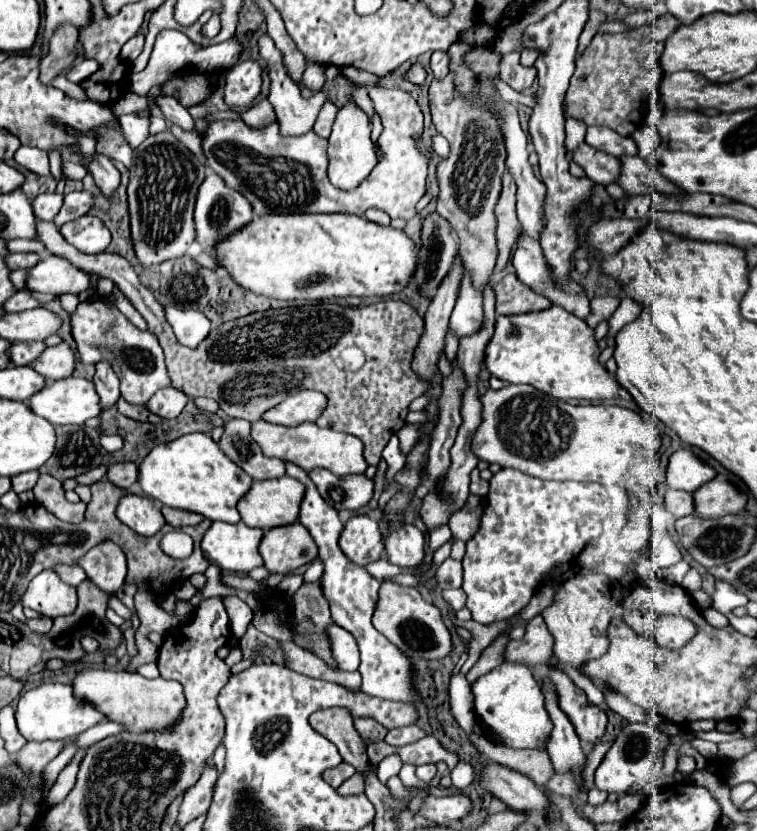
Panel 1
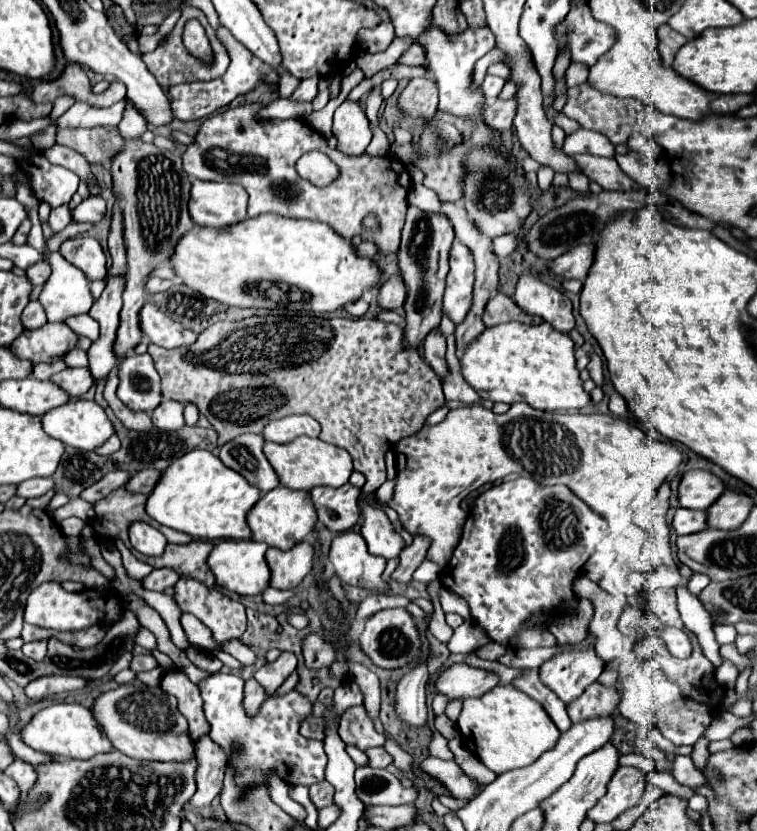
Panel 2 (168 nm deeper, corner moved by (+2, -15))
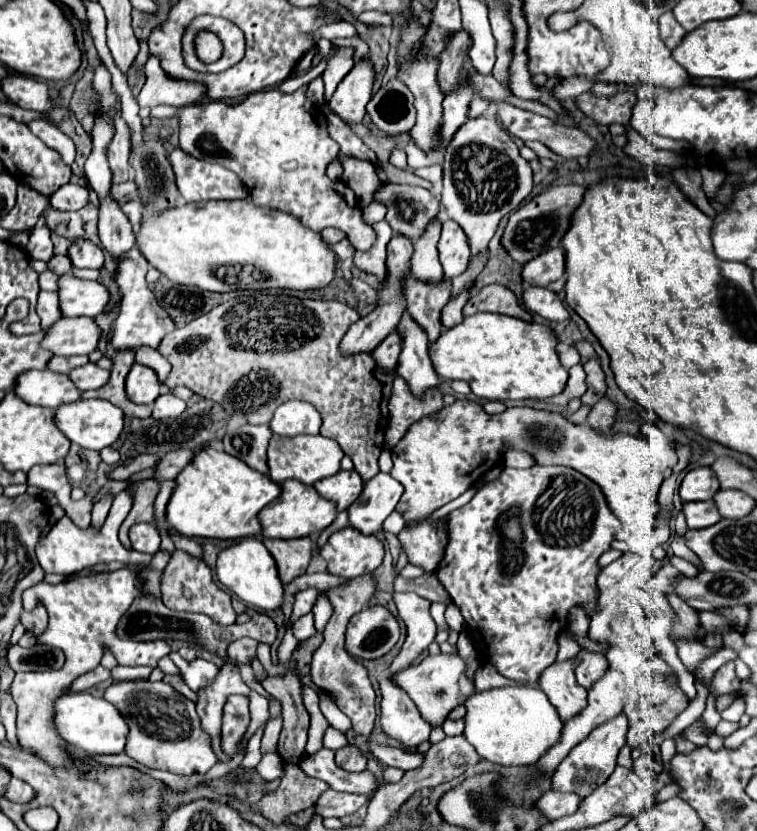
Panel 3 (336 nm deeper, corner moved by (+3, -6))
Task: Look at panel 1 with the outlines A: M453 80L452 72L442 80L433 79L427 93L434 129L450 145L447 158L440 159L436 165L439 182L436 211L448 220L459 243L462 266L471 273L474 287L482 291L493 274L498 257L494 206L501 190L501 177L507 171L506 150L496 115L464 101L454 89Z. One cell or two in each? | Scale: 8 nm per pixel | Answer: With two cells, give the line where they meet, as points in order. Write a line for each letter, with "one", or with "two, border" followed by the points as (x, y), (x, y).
A: one

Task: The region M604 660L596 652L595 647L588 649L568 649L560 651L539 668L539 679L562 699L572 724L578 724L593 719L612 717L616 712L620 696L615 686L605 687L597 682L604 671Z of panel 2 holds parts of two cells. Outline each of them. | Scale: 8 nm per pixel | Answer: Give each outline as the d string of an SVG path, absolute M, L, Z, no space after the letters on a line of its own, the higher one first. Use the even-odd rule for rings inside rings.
M595 647L568 649L540 665L539 679L567 704L582 695L591 683L597 682L604 664Z
M598 682L591 683L576 700L565 704L568 717L572 724L593 719L612 717L620 702L615 686L605 687Z

